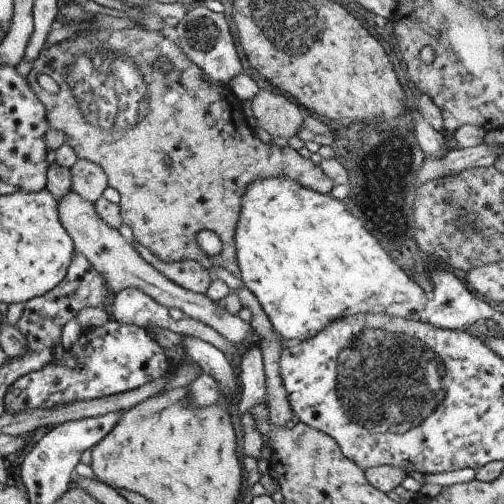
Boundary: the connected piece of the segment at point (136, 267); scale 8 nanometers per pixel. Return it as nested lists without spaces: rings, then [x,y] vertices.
[[[70,190],[69,194],[65,194],[63,198],[57,200],[57,212],[61,226],[65,228],[73,241],[74,252],[89,262],[91,268],[103,278],[105,288],[109,292],[115,294],[124,288],[135,288],[166,309],[175,307],[181,310],[184,317],[203,322],[205,326],[213,328],[217,334],[234,345],[243,344],[249,338],[252,330],[249,323],[240,320],[237,315],[231,316],[229,312],[221,310],[206,295],[179,288],[177,284],[173,284],[171,280],[157,272],[135,252],[133,247],[119,234],[118,229],[111,228],[97,216],[94,203],[83,200],[81,196],[77,196],[73,190]]]

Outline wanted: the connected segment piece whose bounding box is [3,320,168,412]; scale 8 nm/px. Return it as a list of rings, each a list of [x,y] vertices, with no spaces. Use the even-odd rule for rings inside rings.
[[[108,320],[93,330],[81,333],[59,360],[15,380],[3,398],[4,412],[21,412],[27,408],[53,408],[73,400],[89,400],[135,390],[151,380],[165,378],[167,358],[152,336],[135,325]]]

